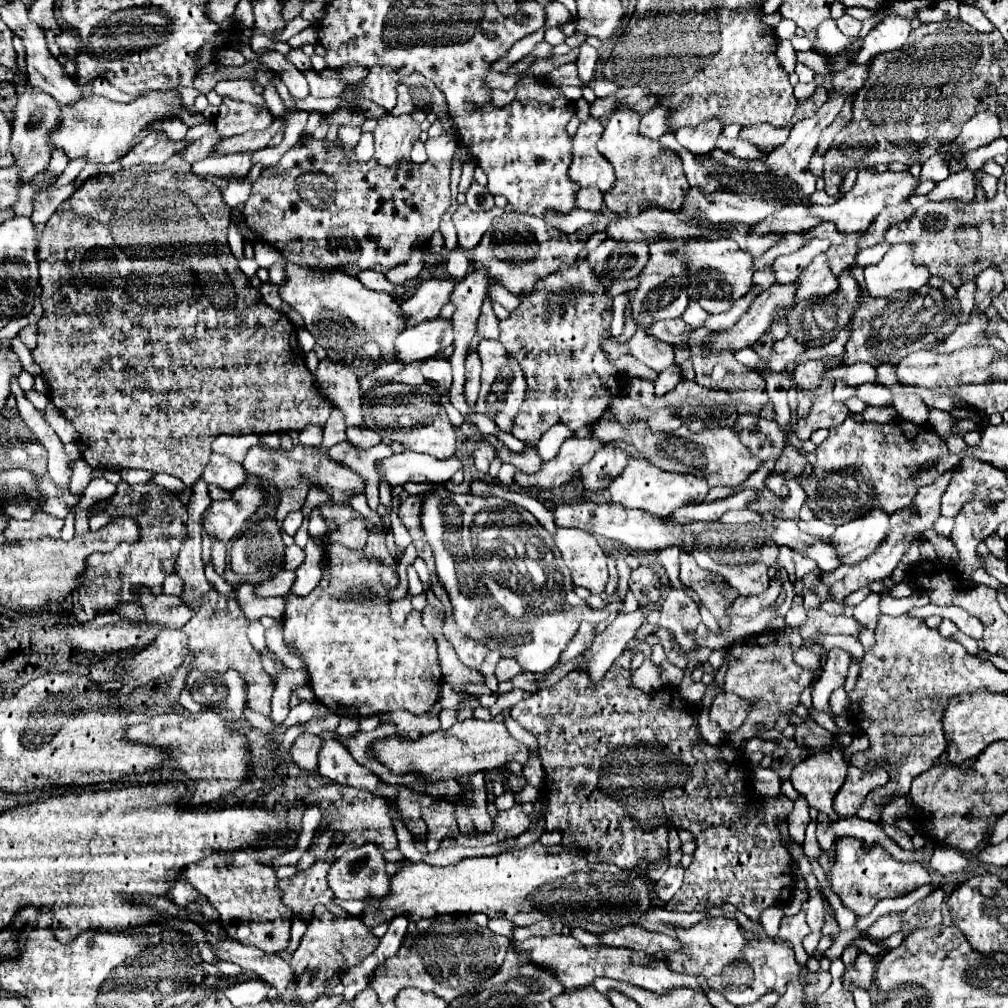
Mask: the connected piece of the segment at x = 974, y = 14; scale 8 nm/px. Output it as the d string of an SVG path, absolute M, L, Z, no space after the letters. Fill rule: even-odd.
M967 3L959 5L959 19L965 21L965 23L969 23L971 27L975 27L981 33L989 33L989 31L995 29L991 21L985 21L985 15L977 7L967 5Z

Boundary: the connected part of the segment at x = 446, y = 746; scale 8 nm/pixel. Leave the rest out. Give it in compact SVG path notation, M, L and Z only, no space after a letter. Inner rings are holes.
M479 719L457 721L449 731L435 731L435 733L419 735L419 739L403 739L399 735L383 737L383 739L373 741L371 749L395 773L417 769L431 781L451 779L451 777L457 779L461 775L471 775L475 771L493 771L509 761L527 763L529 759L527 747L515 741L503 723L479 721Z

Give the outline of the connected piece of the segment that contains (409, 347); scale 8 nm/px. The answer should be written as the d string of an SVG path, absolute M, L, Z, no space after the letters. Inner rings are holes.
M427 319L415 327L405 329L397 337L397 355L399 361L411 363L435 355L439 349L445 349L453 343L453 321L451 319Z

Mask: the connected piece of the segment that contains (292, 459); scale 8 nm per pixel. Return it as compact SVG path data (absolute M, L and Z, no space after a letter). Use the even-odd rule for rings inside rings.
M259 443L259 445L249 449L249 453L245 457L245 469L247 469L249 475L267 479L273 485L277 485L281 503L277 507L275 517L277 517L279 523L283 521L285 513L291 513L291 511L297 511L297 509L303 507L303 495L309 493L313 483L323 485L323 489L327 493L331 493L335 499L345 499L345 495L363 493L363 489L365 489L365 481L363 481L361 475L357 475L353 469L349 469L343 463L335 463L329 455L321 453L317 447L298 445L287 452L283 449L271 449L271 447Z

